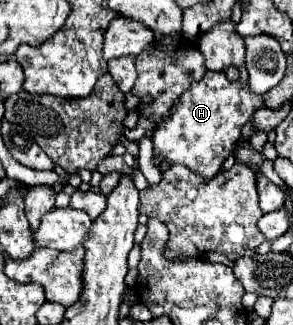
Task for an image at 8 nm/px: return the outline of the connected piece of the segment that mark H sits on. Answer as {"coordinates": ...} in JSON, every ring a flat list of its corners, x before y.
{"coordinates":[[208,70,204,80,192,84,178,98,178,104,174,104,174,108,170,110,170,116,166,118,166,122,156,126,156,130,152,134,156,158,152,162,156,166,162,166,162,164,184,164,184,166,188,166,190,170,198,172,204,178,216,176,220,172,220,168,222,168,222,162,230,156,232,146,240,140,242,126,252,120,252,116,254,116,254,112,258,108,264,108,264,94,254,94,250,90,248,82,242,82,242,80,230,82,224,72,210,72]]}

